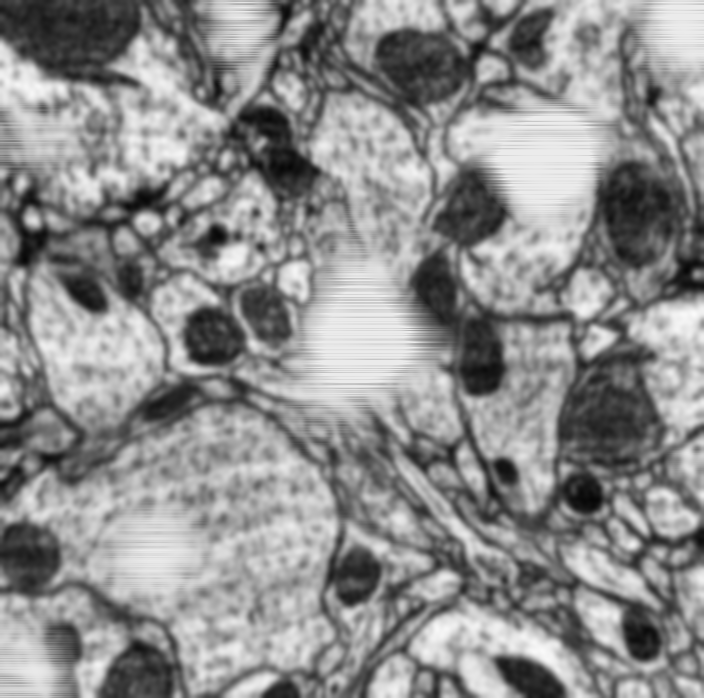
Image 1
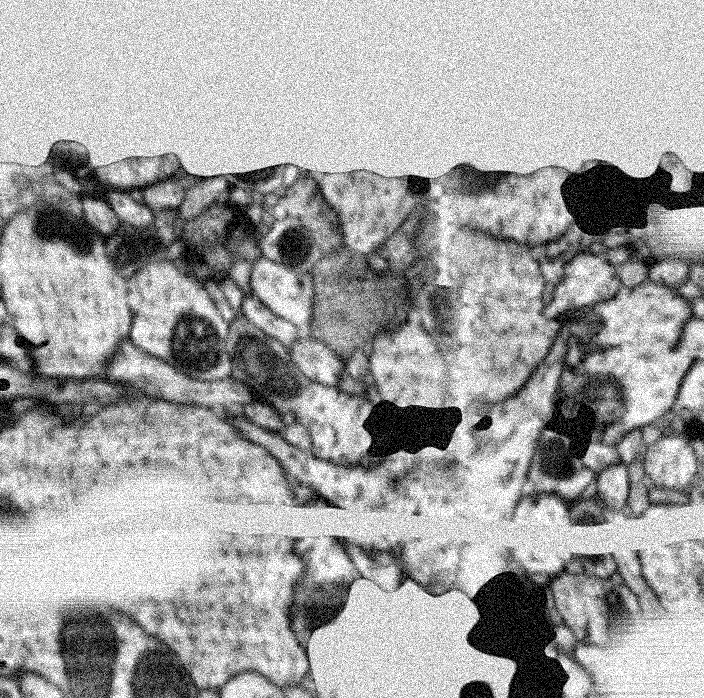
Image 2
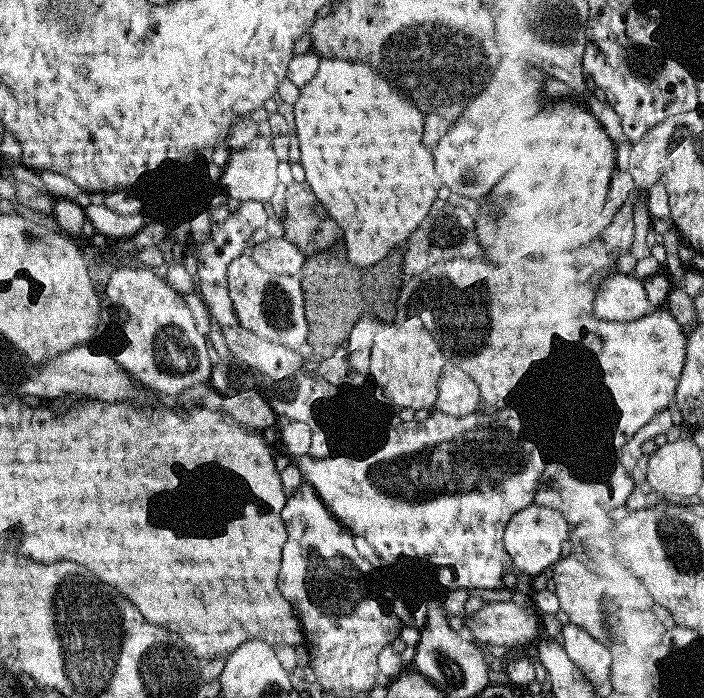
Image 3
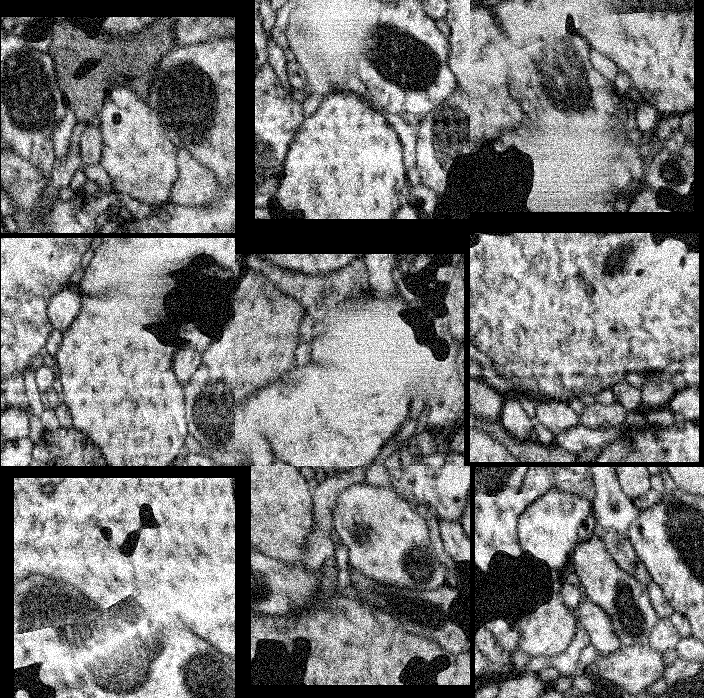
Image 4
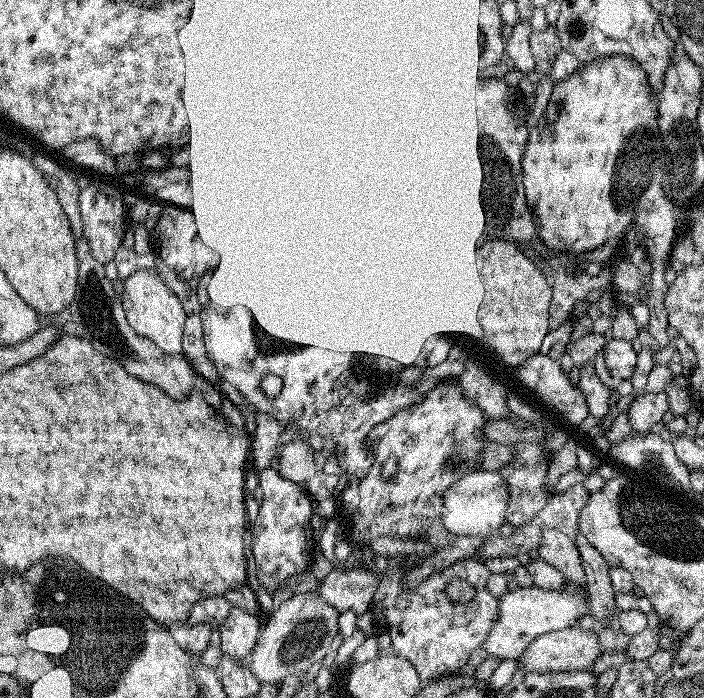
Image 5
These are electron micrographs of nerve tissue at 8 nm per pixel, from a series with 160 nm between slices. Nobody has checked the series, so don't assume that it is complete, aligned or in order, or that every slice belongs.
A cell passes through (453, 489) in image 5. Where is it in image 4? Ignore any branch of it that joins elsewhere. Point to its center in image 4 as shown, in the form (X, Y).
(548, 533)

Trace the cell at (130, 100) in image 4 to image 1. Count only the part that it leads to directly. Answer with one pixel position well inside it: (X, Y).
(426, 395)

